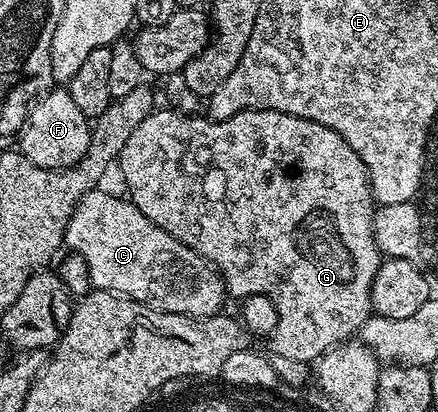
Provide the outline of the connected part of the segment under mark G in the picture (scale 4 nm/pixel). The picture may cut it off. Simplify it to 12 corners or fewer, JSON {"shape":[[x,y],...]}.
{"shape":[[157,107],[119,158],[151,223],[284,358],[360,334],[369,172],[274,109]]}

